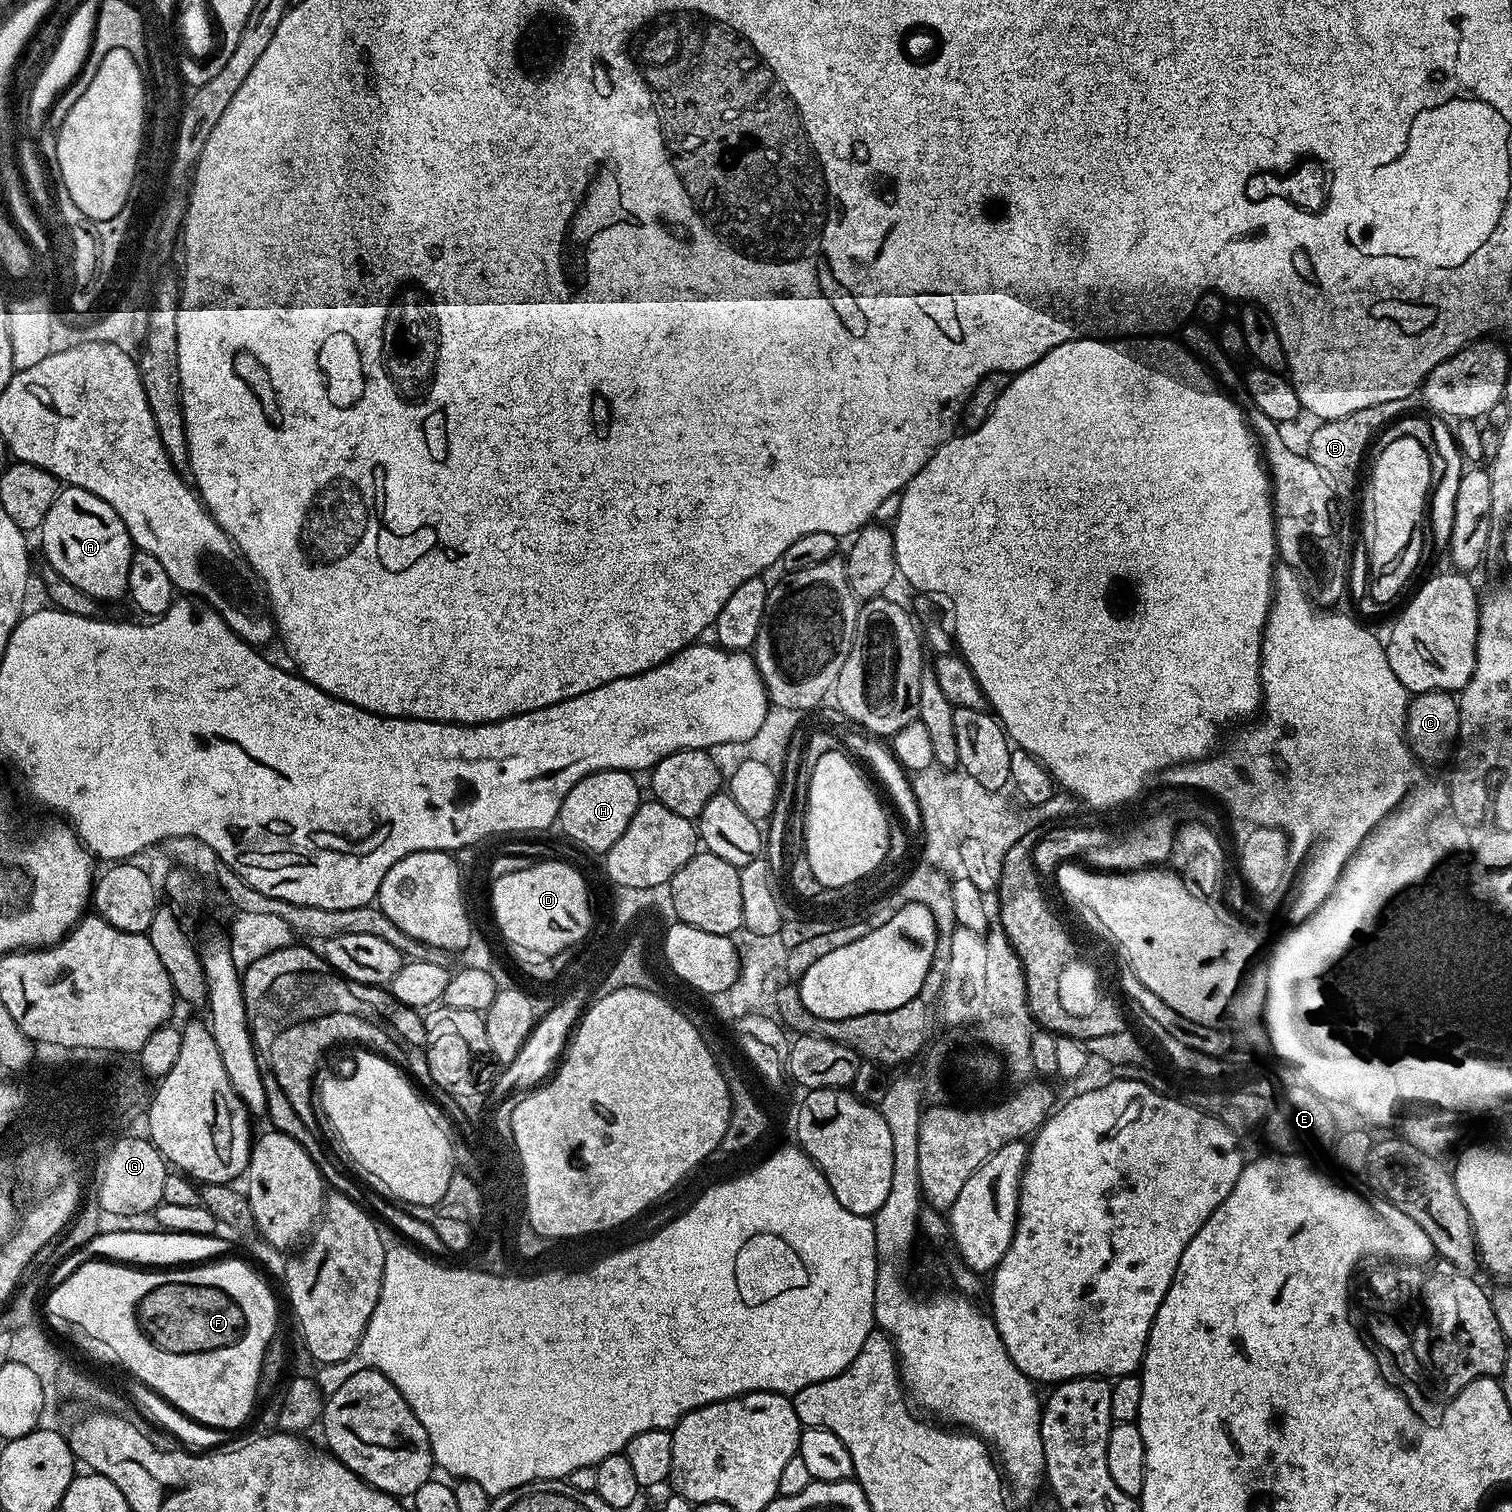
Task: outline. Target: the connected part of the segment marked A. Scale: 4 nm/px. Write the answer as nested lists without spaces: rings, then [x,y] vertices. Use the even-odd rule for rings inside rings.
[[[61,487],[59,494],[54,498],[54,506],[50,506],[43,524],[38,529],[39,536],[40,544],[44,547],[44,556],[48,559],[47,567],[62,574],[62,578],[66,578],[68,584],[74,585],[88,596],[93,596],[97,602],[116,600],[127,593],[128,571],[134,545],[122,518],[118,518],[116,511],[106,502],[102,502],[102,498],[81,488]]]

